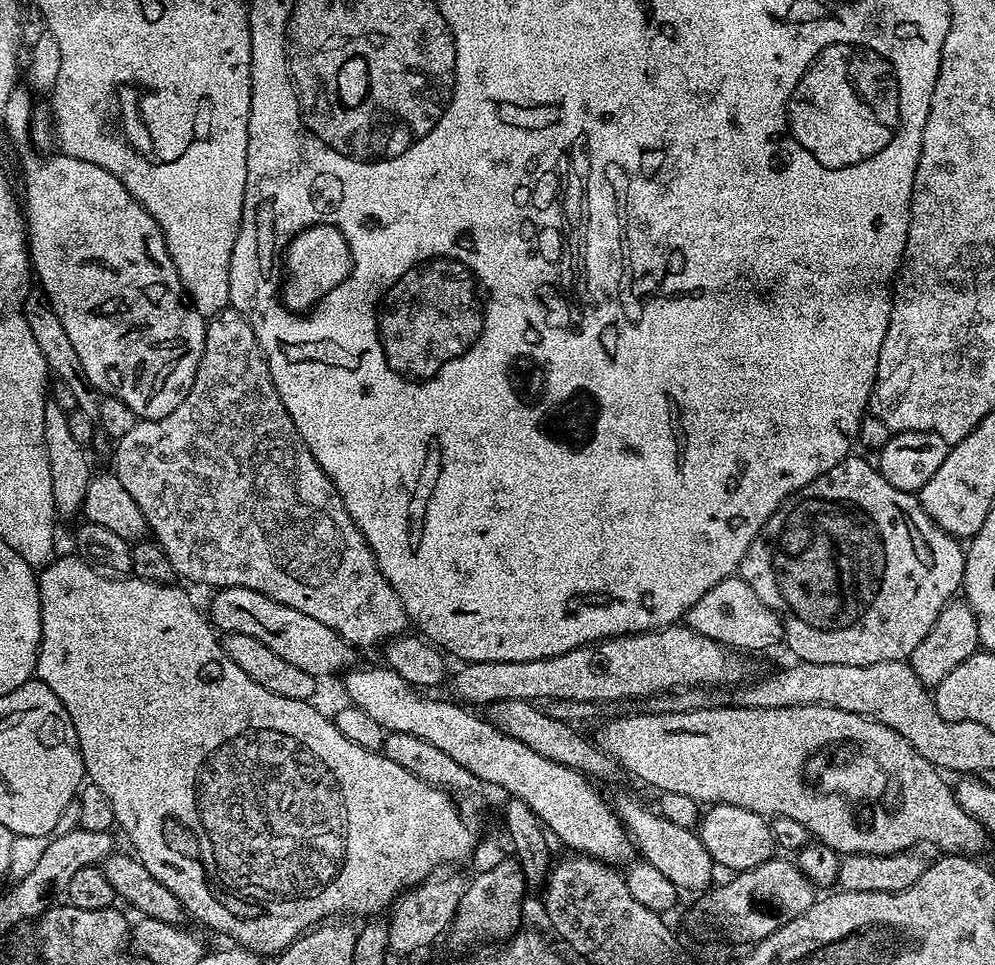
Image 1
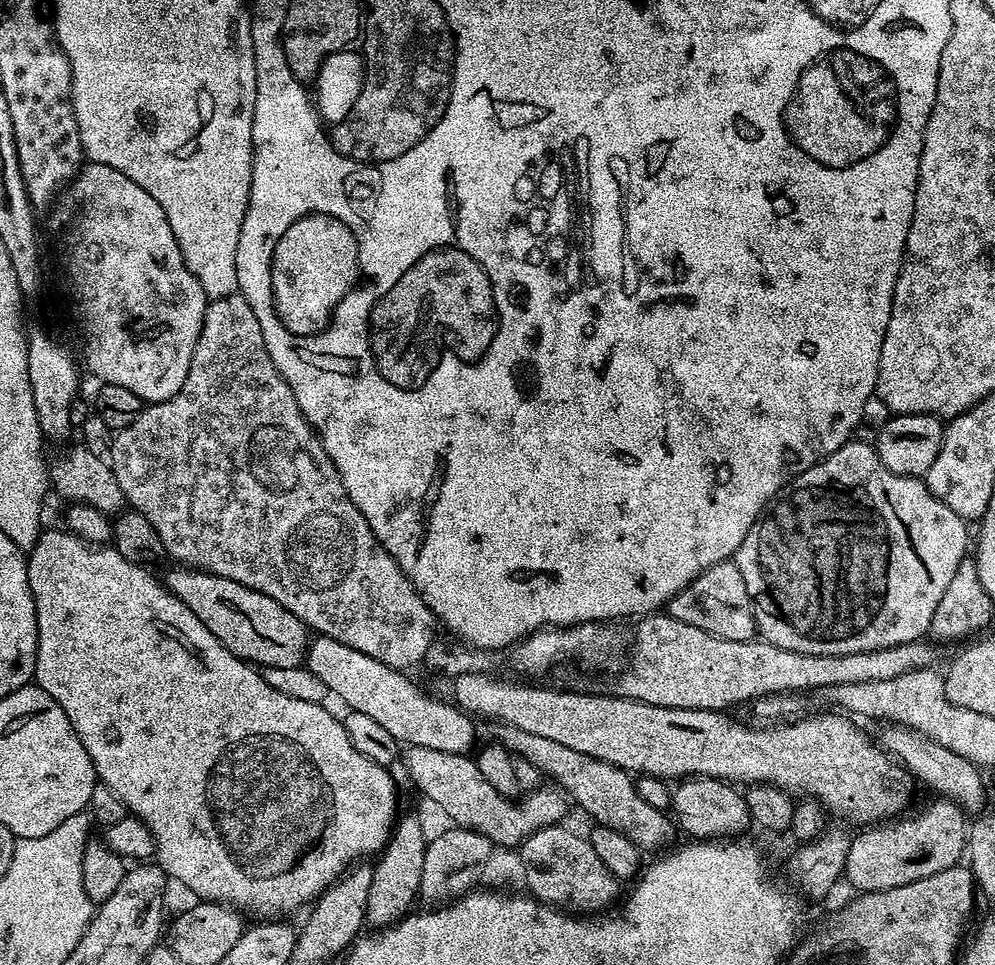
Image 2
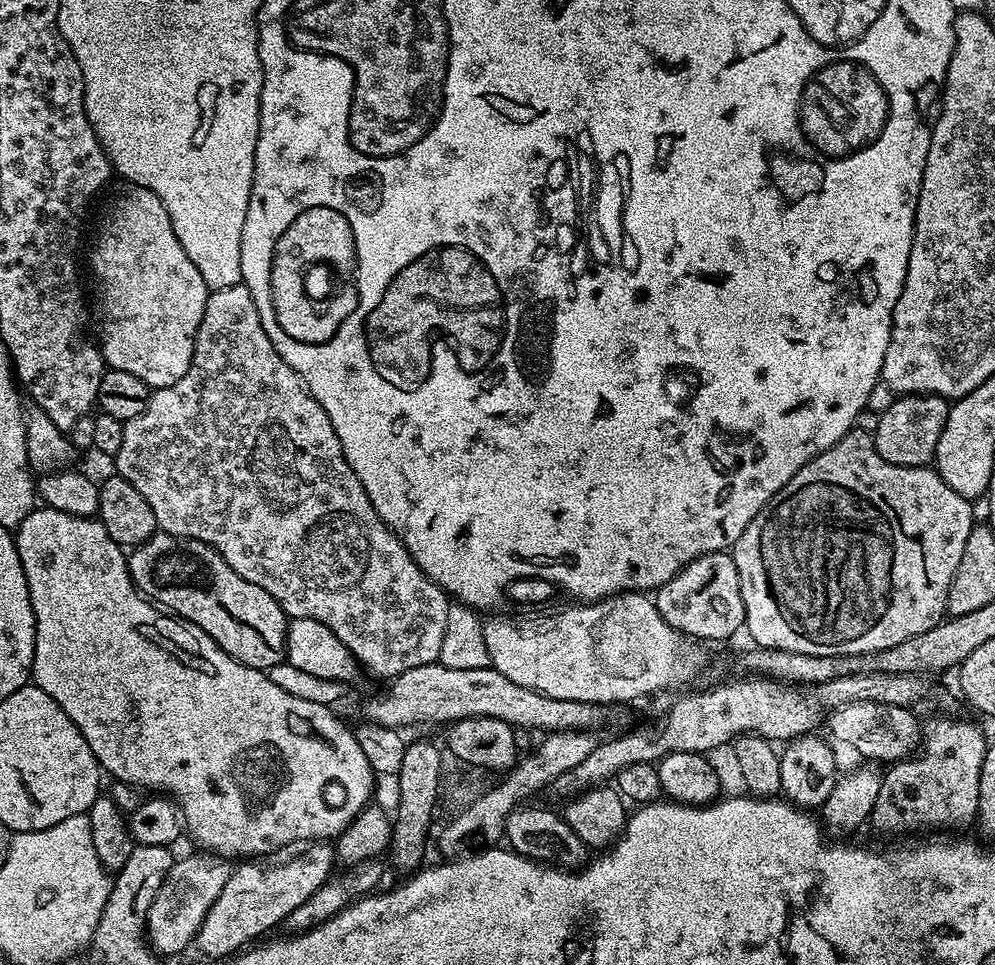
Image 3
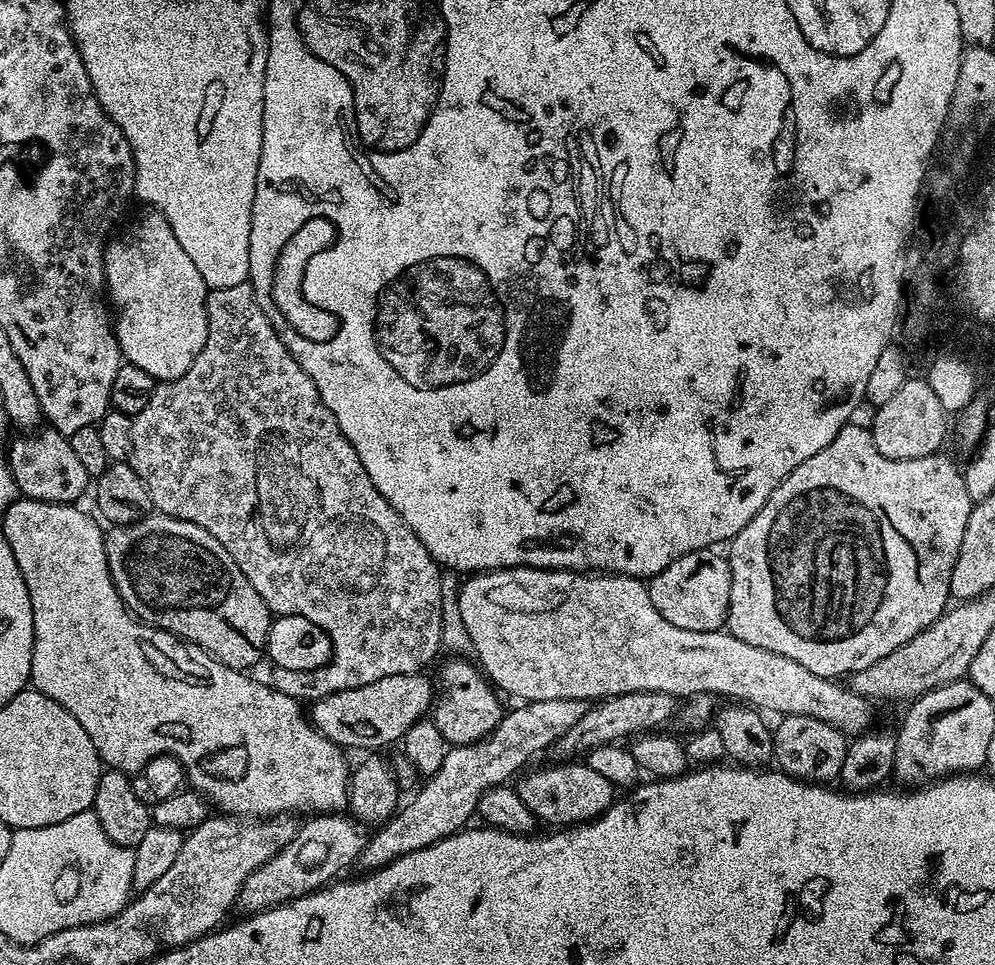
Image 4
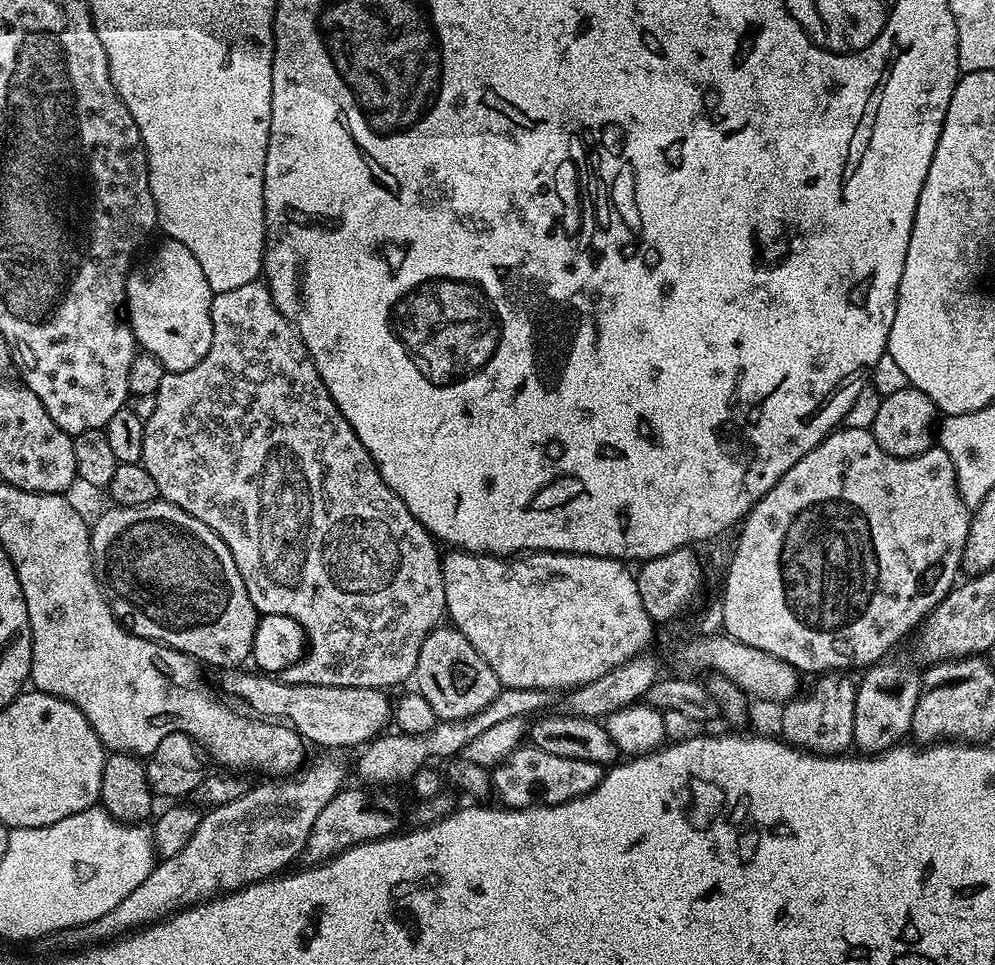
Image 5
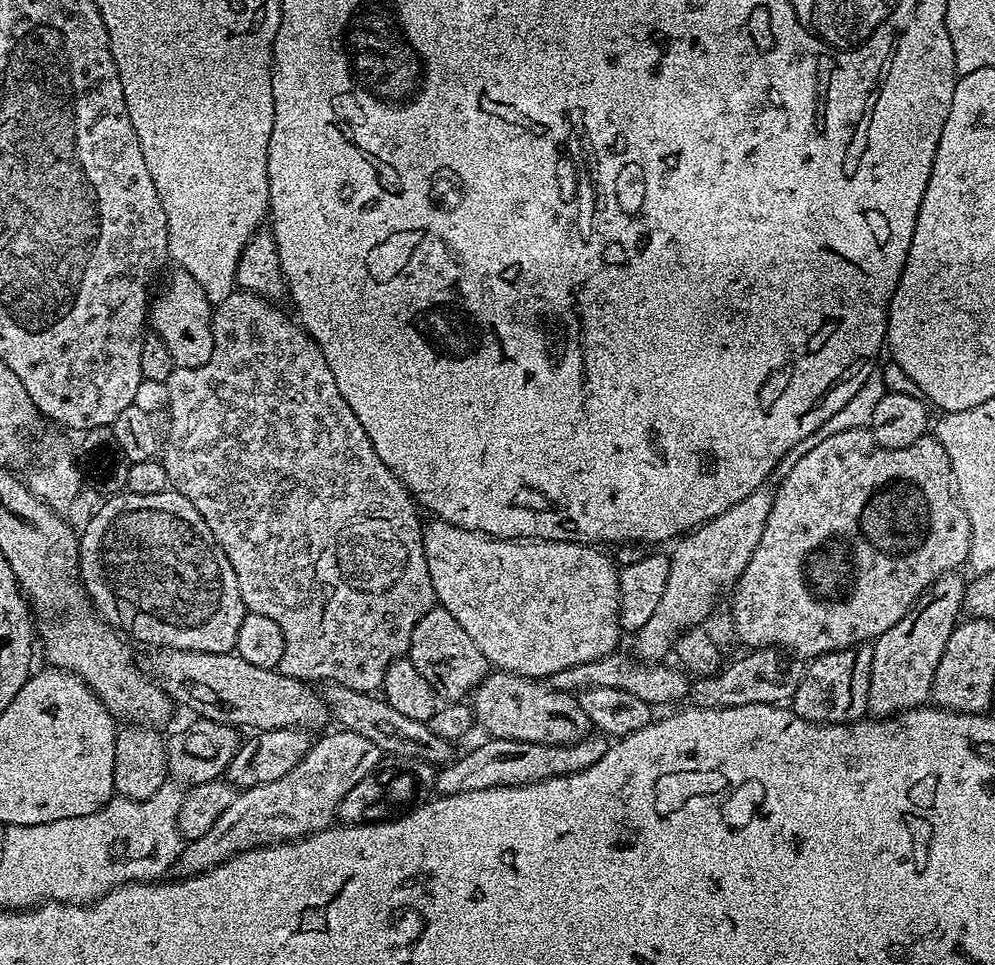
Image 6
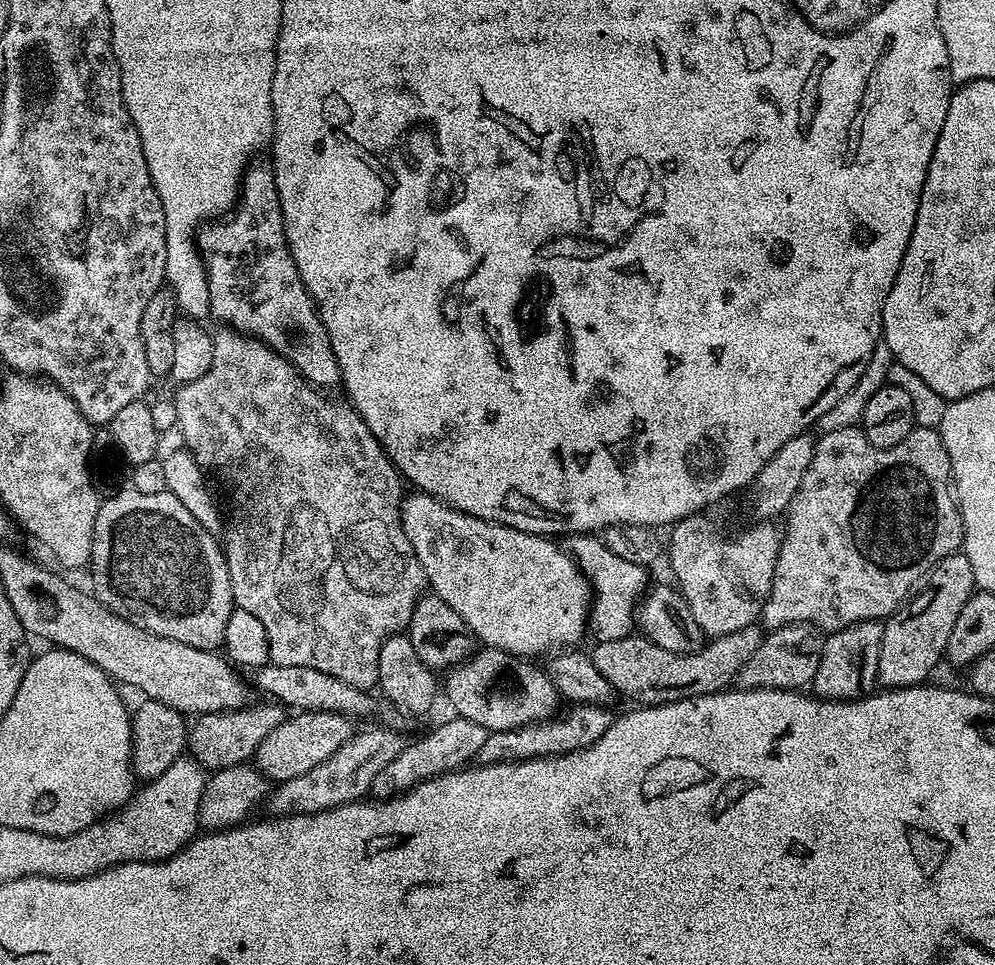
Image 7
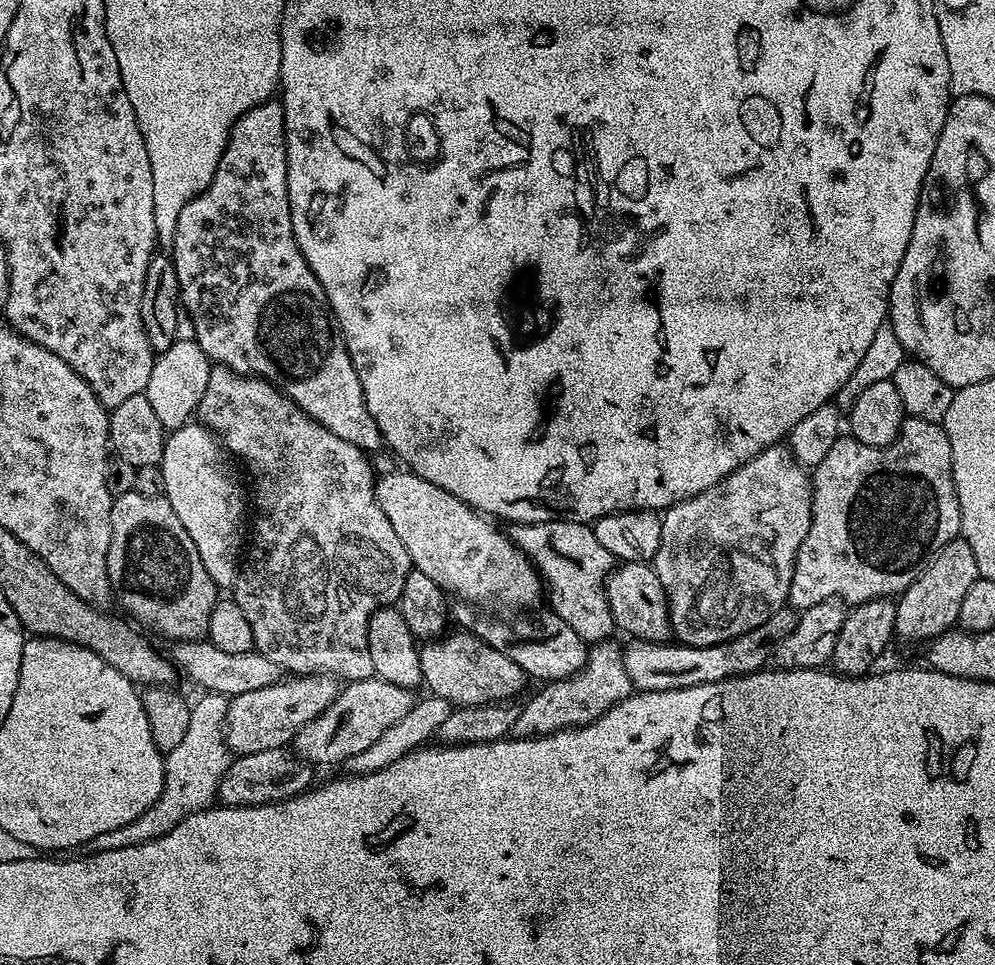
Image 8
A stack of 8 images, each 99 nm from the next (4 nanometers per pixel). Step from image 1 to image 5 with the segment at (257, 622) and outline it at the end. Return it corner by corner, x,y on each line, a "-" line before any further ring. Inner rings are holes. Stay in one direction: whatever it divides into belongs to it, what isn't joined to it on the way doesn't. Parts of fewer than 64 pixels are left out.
157,498
142,506
108,506
108,509
97,518
96,524
94,520
90,531
92,534
92,565
96,568
96,579
99,580
100,587
104,589
104,596
108,599
108,605
112,607
116,619
128,631
147,640
156,640
168,648
185,652
187,656
191,656
201,665
213,664
216,670
239,669
243,665
240,663
251,657
258,613
242,582
242,574
238,574
238,568
234,564
234,558
230,554
226,542
222,542
222,538
218,538
218,534
214,534
214,530
210,530
210,526
206,526
206,522
186,514
186,510
174,506
169,500

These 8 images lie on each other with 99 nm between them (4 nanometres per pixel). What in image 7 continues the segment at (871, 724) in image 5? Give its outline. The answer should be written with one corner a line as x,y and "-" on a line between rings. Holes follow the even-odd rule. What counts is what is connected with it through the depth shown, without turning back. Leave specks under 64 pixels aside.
957,550
939,560
928,573
919,591
883,621
884,633
882,651
878,653
877,681
885,689
909,688
925,683
931,677
928,675
935,670
936,663
945,659
950,630
954,630
958,613
975,591
977,587
974,570
970,566
970,558
966,558
963,551

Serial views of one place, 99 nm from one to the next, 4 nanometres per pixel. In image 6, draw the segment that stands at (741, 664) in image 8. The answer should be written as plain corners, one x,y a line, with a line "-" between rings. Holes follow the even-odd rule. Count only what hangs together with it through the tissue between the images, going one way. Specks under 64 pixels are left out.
613,654
603,656
594,662
588,662
582,666
574,666
570,670
562,670
558,674
547,677
546,682
550,690
559,692
571,692
579,694
587,688
617,688
626,690
626,694
635,694
642,698
642,702
653,706
659,704
679,705
680,699
687,697
690,692
690,676
687,671
679,667
671,668
668,662
647,662
638,659
635,655
620,656

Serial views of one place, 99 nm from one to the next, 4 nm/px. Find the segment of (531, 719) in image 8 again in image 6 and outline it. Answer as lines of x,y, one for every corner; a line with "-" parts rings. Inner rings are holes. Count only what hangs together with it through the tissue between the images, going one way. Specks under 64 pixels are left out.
593,734
570,746
546,746
538,742
491,738
485,741
485,744
470,749
461,760
455,759
437,771
434,785
436,796
457,796
470,790
517,788
523,784
537,784
555,776
569,776
594,766
594,762
598,762
610,746
609,737
603,734

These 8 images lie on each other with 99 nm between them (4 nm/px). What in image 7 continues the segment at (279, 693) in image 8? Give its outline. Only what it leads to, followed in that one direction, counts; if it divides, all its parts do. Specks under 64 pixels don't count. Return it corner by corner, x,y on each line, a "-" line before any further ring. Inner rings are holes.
252,702
245,707
236,709
235,712
205,712
197,715
195,717
196,725
193,723
188,730
186,748
191,759
195,760
205,770
229,768
230,766
249,763
255,757
258,746
262,746
262,738
266,738
266,734
270,734
270,730
274,730
274,726
278,726
284,721
286,715
285,709
279,703
264,703
268,704
255,704
255,702

